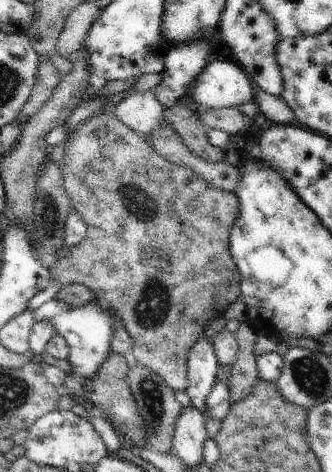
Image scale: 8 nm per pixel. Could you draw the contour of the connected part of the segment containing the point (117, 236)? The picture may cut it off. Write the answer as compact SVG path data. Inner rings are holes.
M108 107L104 113L91 116L84 121L72 134L64 140L65 153L62 159L64 188L71 200L72 211L82 214L87 224L84 238L71 250L70 256L60 258L48 268L51 278L61 288L70 284L84 284L100 300L104 300L112 310L118 314L118 318L125 324L126 330L133 340L132 354L141 367L149 368L159 374L172 390L186 391L188 386L187 377L187 354L199 336L204 335L206 325L210 320L224 316L225 312L241 296L241 274L231 255L230 237L232 227L240 212L240 201L233 190L225 191L211 185L203 176L196 174L191 168L177 165L166 160L154 150L150 142L140 136L133 128L124 124Z

